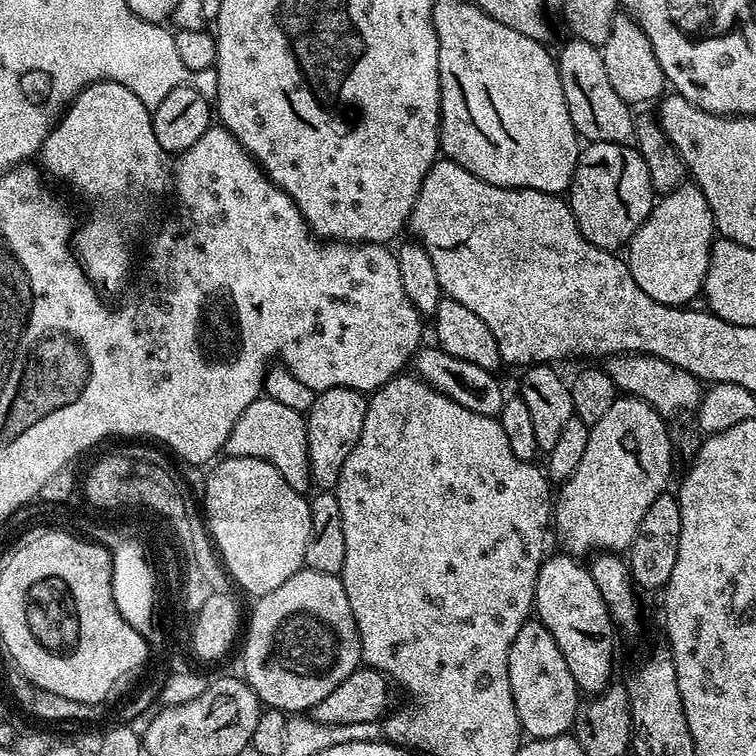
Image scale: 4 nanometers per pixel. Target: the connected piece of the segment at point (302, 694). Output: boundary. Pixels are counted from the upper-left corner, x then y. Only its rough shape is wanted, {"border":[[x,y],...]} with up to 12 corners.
{"border":[[304,568],[253,604],[242,676],[307,713],[361,667],[339,576]]}

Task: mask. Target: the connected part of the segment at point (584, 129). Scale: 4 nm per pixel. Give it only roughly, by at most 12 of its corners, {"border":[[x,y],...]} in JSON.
{"border":[[569,39],[556,56],[576,135],[631,145],[633,109],[603,51]]}

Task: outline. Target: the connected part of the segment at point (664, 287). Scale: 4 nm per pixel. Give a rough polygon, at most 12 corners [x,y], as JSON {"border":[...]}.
{"border":[[695,182],[653,203],[626,245],[654,302],[691,305],[716,223]]}

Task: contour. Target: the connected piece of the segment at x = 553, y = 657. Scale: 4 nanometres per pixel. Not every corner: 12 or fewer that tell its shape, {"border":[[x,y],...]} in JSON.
{"border":[[529,618],[508,673],[525,737],[573,731],[582,693]]}

